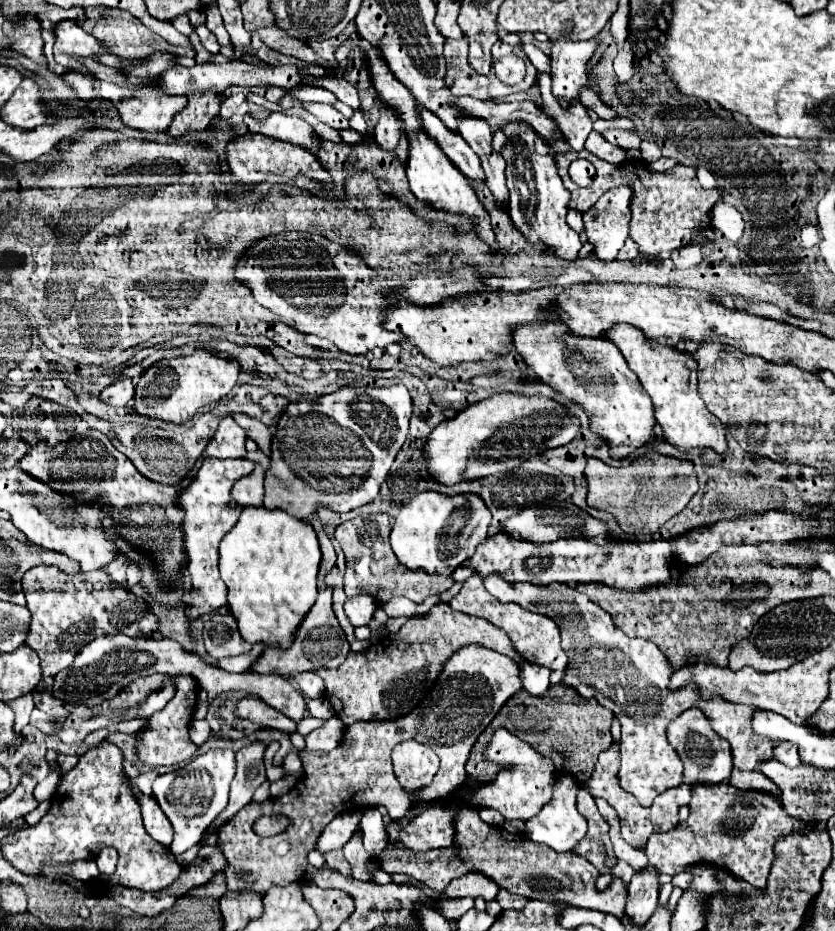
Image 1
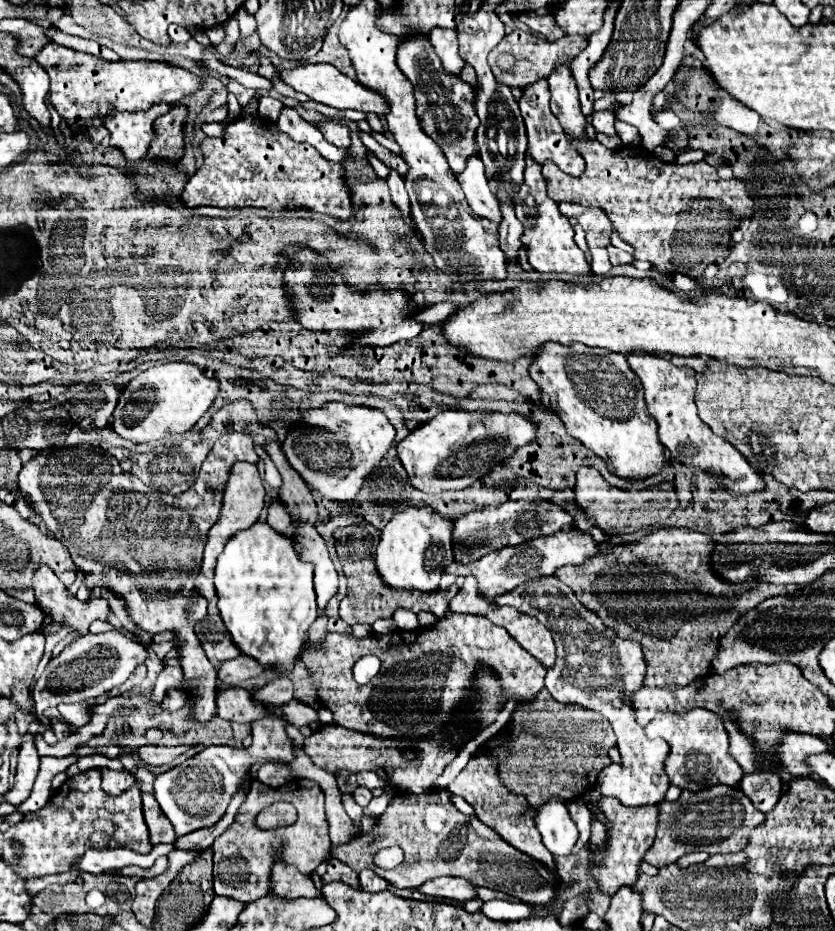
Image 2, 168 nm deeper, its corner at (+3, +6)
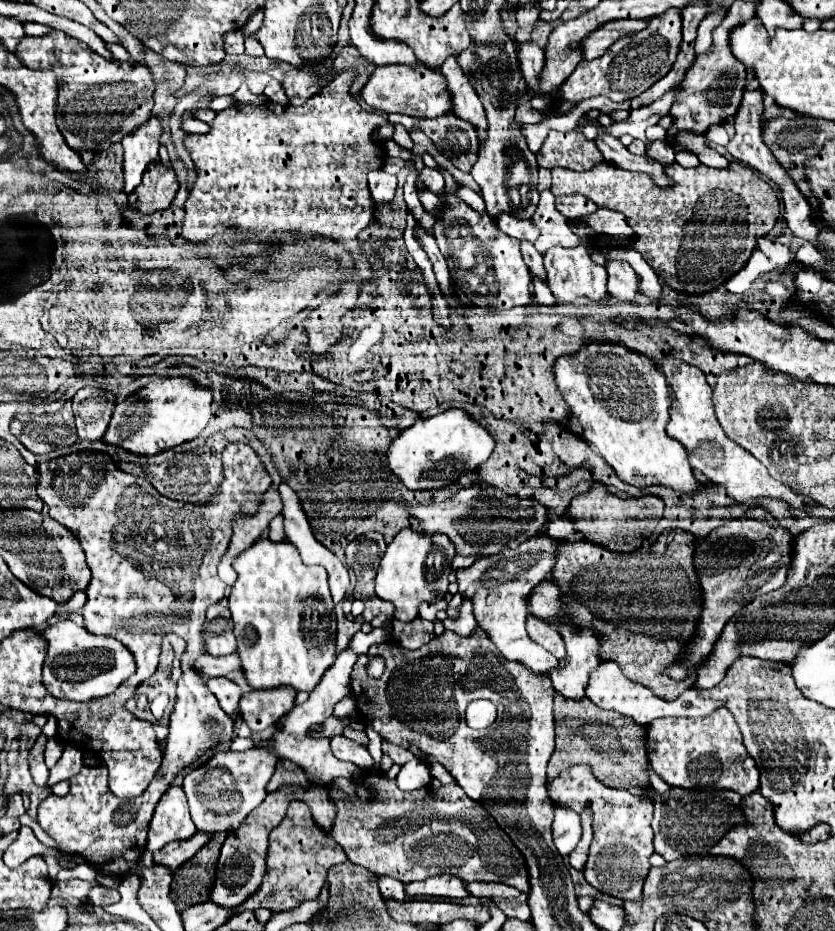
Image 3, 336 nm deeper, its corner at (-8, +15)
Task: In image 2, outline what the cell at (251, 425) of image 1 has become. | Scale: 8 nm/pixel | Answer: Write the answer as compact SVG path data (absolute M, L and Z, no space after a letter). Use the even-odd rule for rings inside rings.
M276 441L266 445L266 453L270 455L270 459L274 461L274 465L278 467L280 475L282 475L282 489L280 489L280 497L286 503L286 509L296 515L300 521L308 521L310 525L316 525L318 521L318 513L316 513L316 503L312 499L312 493L308 489L308 485L304 483L304 479L296 473L296 469L292 469L288 465L288 459L284 457L280 445Z

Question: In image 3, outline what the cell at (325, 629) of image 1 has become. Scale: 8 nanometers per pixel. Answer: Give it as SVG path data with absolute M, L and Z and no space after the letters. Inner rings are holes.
M237 652L229 656L221 656L221 658L207 654L207 656L199 656L197 660L199 660L199 672L203 672L207 680L215 676L229 676L231 672L241 670L241 658Z

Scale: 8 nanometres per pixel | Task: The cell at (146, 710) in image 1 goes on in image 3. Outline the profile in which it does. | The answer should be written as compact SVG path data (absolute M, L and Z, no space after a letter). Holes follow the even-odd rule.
M67 742L61 760L51 768L51 776L49 776L47 786L53 786L53 784L57 784L61 780L69 780L69 778L77 776L81 768L83 768L83 760L81 760L77 744Z

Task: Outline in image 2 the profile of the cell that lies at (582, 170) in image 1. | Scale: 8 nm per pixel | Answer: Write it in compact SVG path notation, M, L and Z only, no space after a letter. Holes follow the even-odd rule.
M538 79L532 85L526 85L522 91L522 97L518 99L520 113L526 123L526 133L528 133L528 155L543 165L546 160L556 163L564 173L580 177L584 173L584 159L580 153L576 153L570 137L568 137L556 115L550 111L550 91L548 91L548 81Z

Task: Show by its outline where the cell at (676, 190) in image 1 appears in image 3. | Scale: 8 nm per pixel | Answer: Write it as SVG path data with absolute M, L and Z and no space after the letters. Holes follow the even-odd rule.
M599 162L585 172L551 168L551 192L553 196L579 192L601 208L625 214L635 236L630 239L598 234L591 242L592 249L594 244L601 244L639 250L665 286L691 294L715 290L745 266L757 240L771 232L781 216L781 202L771 184L741 162L731 162L727 168L711 168L705 164L683 168L673 162L663 166L663 172L673 182L667 188L659 188L645 172L625 170L607 162ZM729 228L731 234L727 236L711 234Z

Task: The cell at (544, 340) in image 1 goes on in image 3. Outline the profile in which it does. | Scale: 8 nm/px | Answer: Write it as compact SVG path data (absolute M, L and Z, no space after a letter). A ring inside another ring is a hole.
M593 342L583 346L575 354L559 356L553 364L553 374L559 392L571 408L571 414L583 426L583 438L599 450L599 454L615 468L617 476L623 482L641 489L651 485L662 485L686 494L695 493L699 482L693 475L687 452L675 438L669 438L665 432L671 400L663 372L645 354L633 352L623 344Z

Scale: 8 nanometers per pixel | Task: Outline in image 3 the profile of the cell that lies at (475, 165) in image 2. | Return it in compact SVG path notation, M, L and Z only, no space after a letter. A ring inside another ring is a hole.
M501 212L497 216L497 226L507 236L513 236L513 238L519 238L519 240L527 238L527 240L535 242L535 238L539 236L539 230L529 220L521 220L521 218L517 218L513 214L507 214L507 212Z

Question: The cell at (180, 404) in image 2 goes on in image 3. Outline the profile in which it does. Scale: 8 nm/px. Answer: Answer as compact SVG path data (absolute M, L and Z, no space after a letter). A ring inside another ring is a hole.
M163 376L149 382L133 396L117 402L103 438L105 442L117 444L135 454L157 454L187 440L195 440L211 420L211 408L211 388L199 386L189 376Z

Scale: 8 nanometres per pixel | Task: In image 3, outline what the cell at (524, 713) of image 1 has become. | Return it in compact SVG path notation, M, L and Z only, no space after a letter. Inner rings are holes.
M613 714L613 724L581 722L575 718L557 720L555 722L555 752L547 766L547 782L555 780L559 772L571 766L587 764L593 776L605 786L629 788L633 794L641 794L639 784L649 784L647 774L645 774L647 750L643 744L643 734L645 734L643 726L635 724L635 720L621 714Z

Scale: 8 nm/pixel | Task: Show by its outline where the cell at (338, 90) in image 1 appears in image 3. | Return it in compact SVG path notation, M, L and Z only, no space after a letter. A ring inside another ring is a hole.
M400 124L394 125L393 140L407 150L413 148L413 142L408 131Z

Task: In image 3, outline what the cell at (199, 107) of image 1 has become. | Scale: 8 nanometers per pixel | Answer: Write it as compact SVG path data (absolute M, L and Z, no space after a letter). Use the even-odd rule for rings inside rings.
M159 148L159 164L151 164L143 176L139 188L129 194L129 204L149 214L161 208L169 208L175 192L179 190L179 178L173 170L173 162L167 154L167 148Z

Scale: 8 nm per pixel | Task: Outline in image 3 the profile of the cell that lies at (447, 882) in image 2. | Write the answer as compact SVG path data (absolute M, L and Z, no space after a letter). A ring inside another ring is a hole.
M439 874L423 882L411 882L405 886L409 896L437 896L437 898L467 898L467 884L459 876Z

